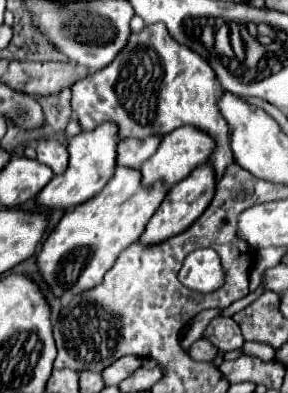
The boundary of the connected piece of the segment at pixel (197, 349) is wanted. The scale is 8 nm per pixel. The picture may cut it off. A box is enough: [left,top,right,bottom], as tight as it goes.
[189,337,219,361]

